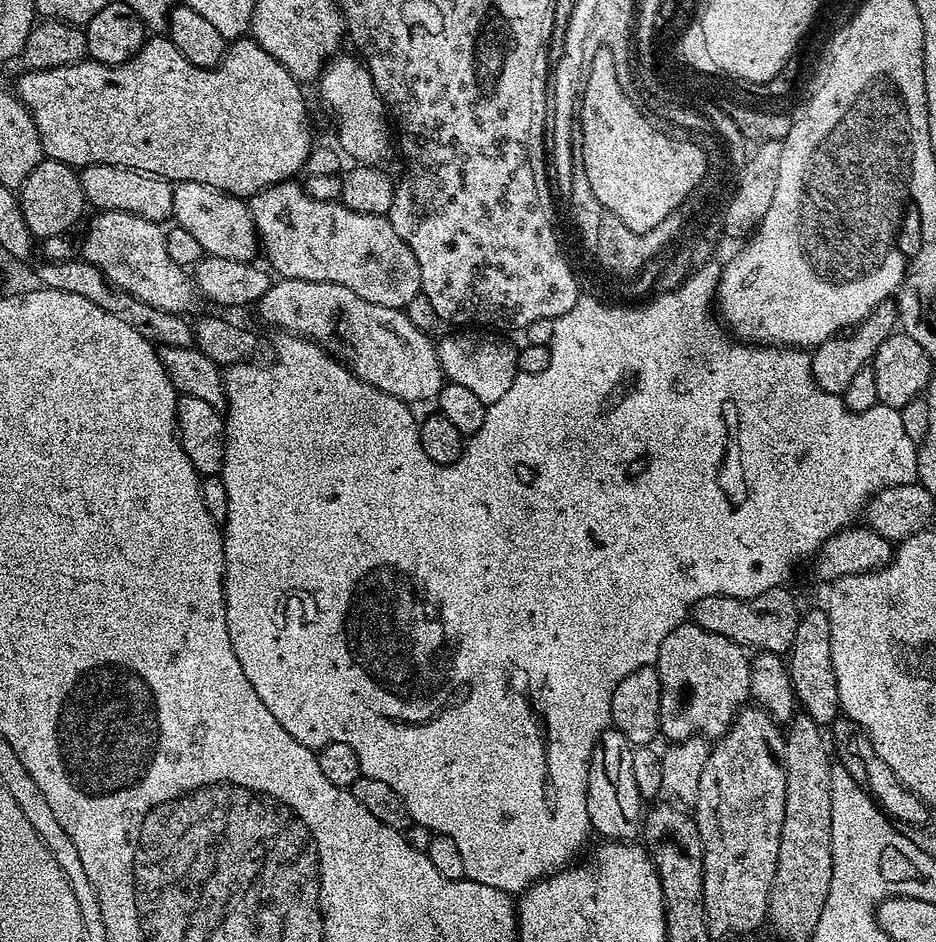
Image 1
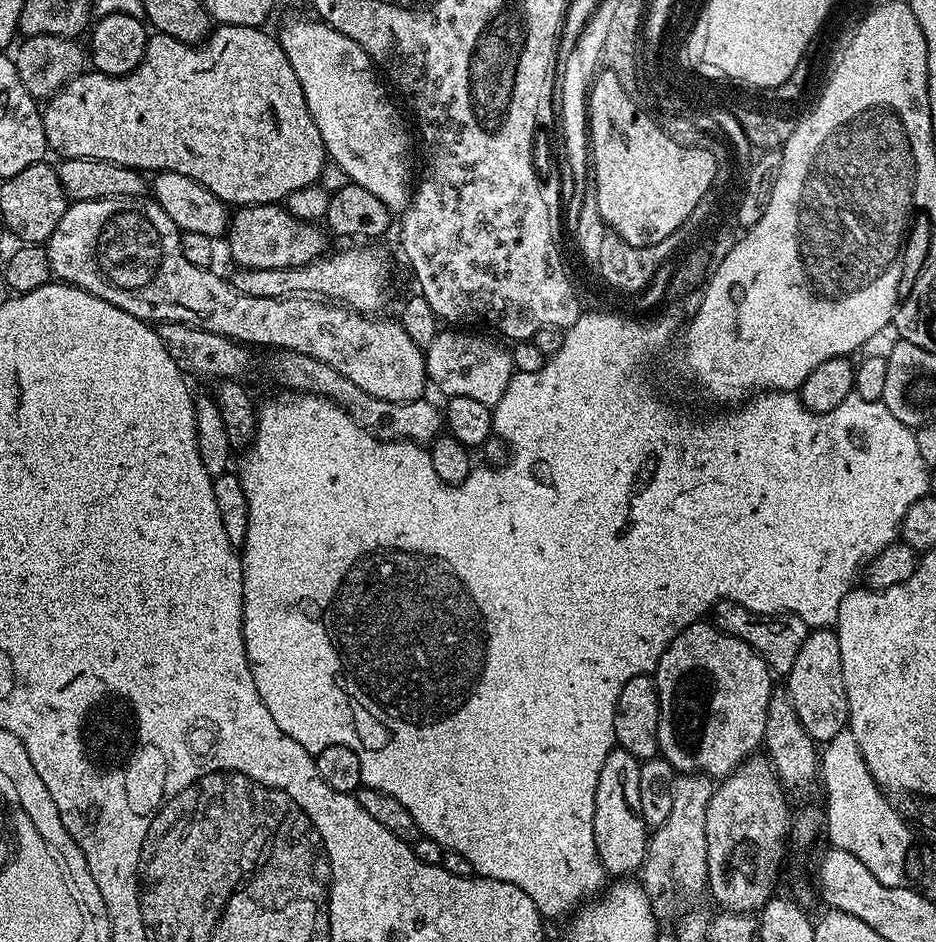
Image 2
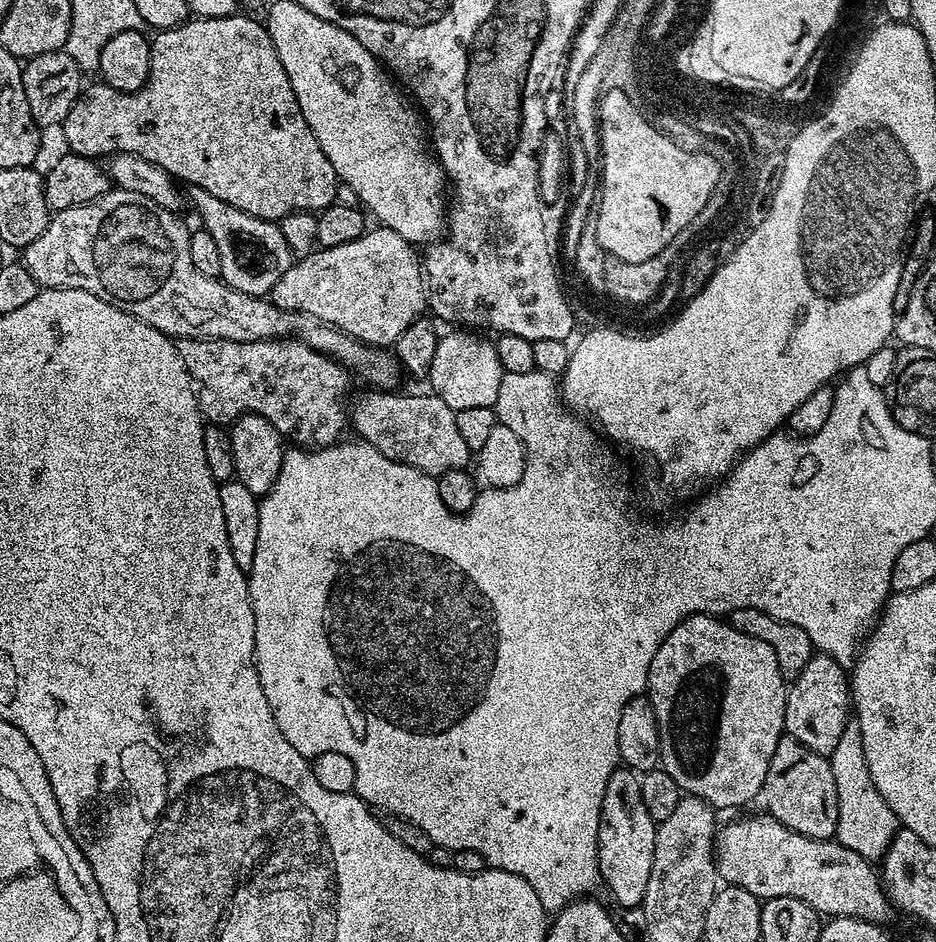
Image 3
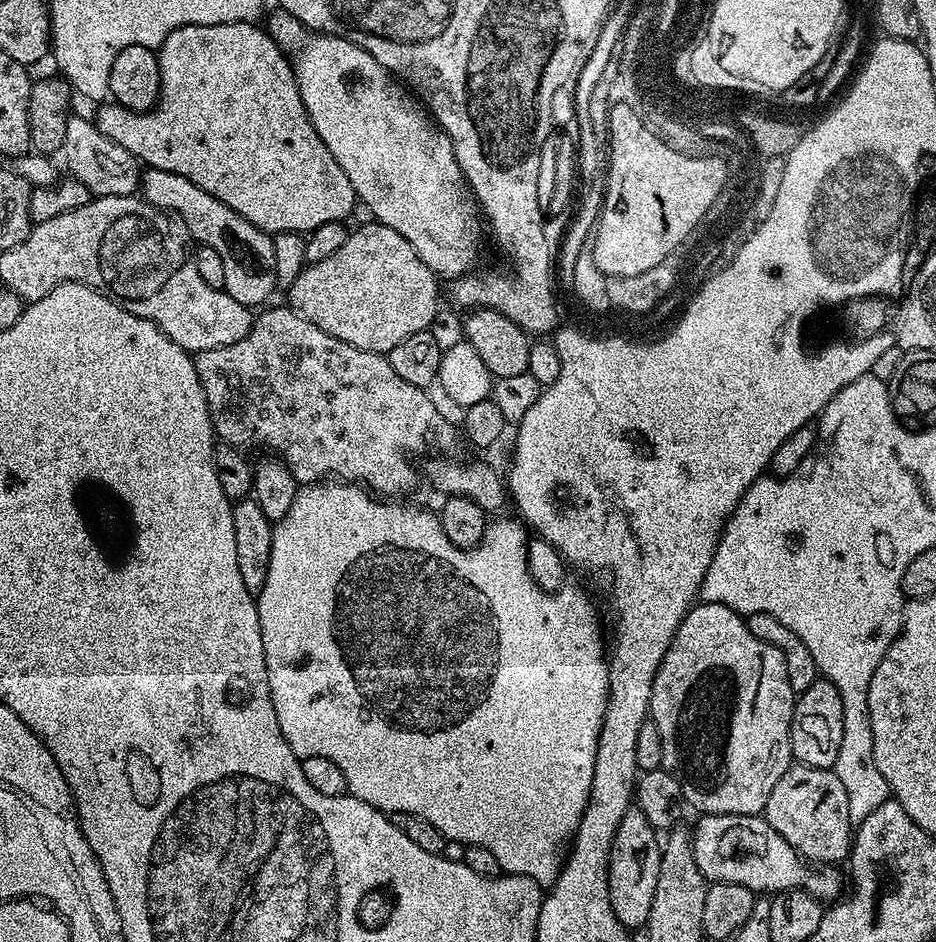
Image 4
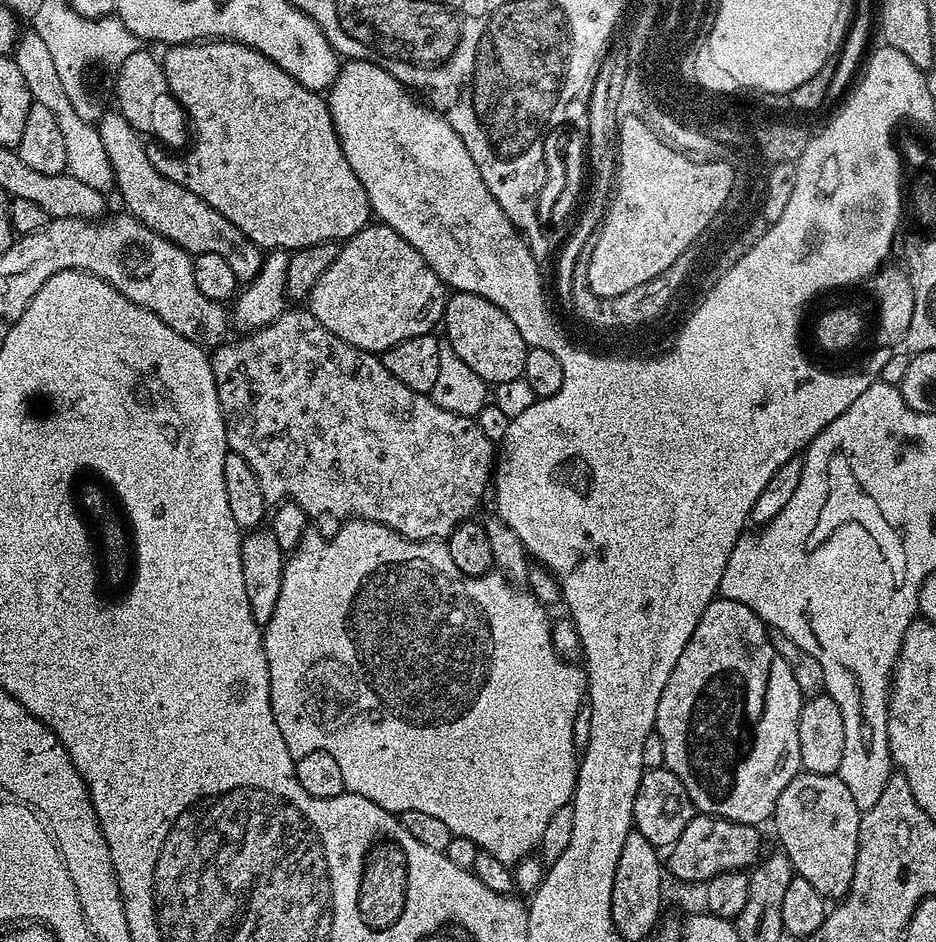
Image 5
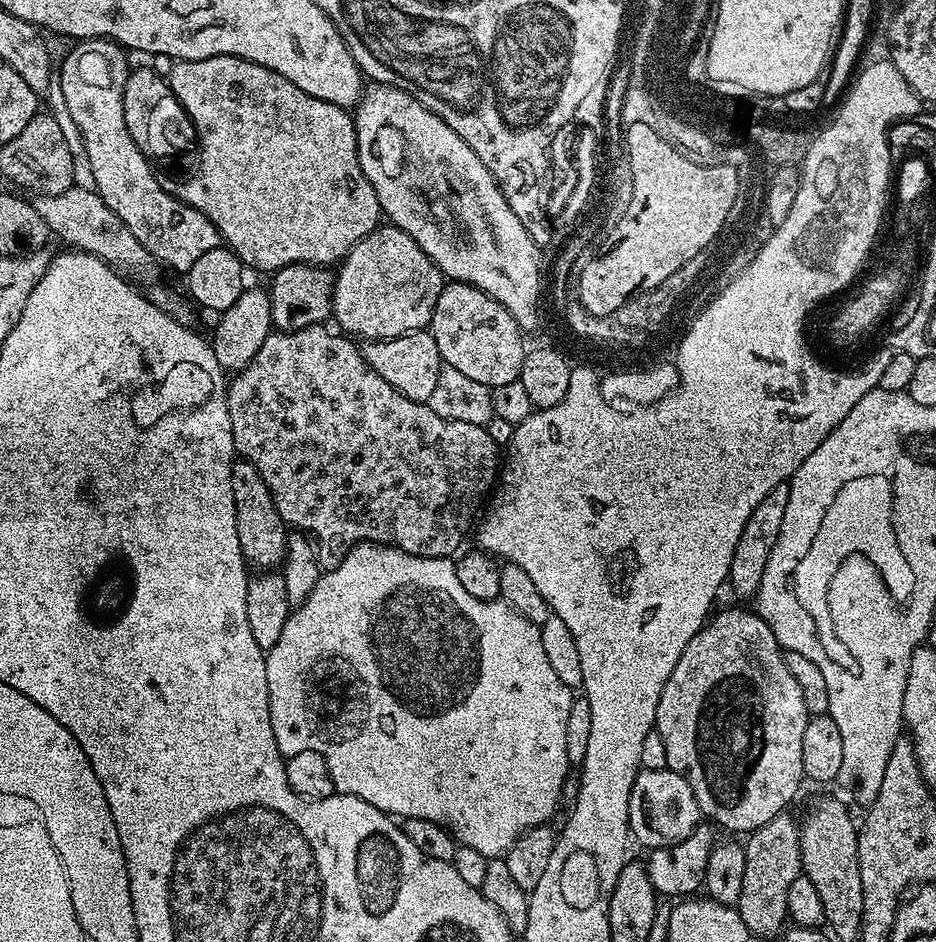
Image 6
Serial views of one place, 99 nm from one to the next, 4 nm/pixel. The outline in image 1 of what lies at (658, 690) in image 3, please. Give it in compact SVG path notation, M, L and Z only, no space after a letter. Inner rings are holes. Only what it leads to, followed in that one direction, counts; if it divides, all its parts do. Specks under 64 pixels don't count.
M691 622L679 624L674 631L666 634L666 642L662 642L662 650L654 667L660 679L660 731L668 742L685 740L691 736L725 736L736 713L749 703L752 695L749 653L730 638L722 638L722 634L710 634L710 630Z

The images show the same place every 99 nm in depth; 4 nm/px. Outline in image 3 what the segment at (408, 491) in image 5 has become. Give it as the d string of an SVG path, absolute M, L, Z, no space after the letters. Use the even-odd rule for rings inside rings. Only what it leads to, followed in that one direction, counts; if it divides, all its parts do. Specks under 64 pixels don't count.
M185 336L177 339L175 345L182 362L186 362L186 370L196 386L196 397L200 399L200 413L208 424L231 426L240 416L253 412L268 419L284 438L292 436L293 445L303 446L308 450L328 448L345 435L344 424L346 428L350 420L346 411L346 401L350 396L349 369L337 360L323 356L306 342L295 338L234 342L199 340L193 336Z

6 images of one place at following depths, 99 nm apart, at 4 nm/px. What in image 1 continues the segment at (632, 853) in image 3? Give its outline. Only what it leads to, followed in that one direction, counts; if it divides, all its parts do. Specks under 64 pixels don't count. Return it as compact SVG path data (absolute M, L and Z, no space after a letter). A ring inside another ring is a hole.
M609 727L600 735L592 751L586 786L586 810L591 831L608 842L632 842L642 832L642 799L635 785L633 759L634 745L616 728Z

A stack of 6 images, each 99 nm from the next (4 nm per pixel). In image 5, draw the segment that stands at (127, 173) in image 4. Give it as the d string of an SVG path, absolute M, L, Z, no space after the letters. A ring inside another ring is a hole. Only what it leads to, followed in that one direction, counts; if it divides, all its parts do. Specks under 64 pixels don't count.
M33 30L21 31L14 49L14 59L18 70L22 70L26 90L30 90L33 101L46 106L46 110L54 114L54 122L58 122L58 130L62 130L62 143L66 146L67 175L78 178L78 182L83 182L85 186L107 193L115 185L116 179L114 170L110 166L110 158L106 154L106 146L102 146L99 127L95 123L83 121L78 116L78 111L74 110L70 98L62 88L61 79L58 78L48 48Z

